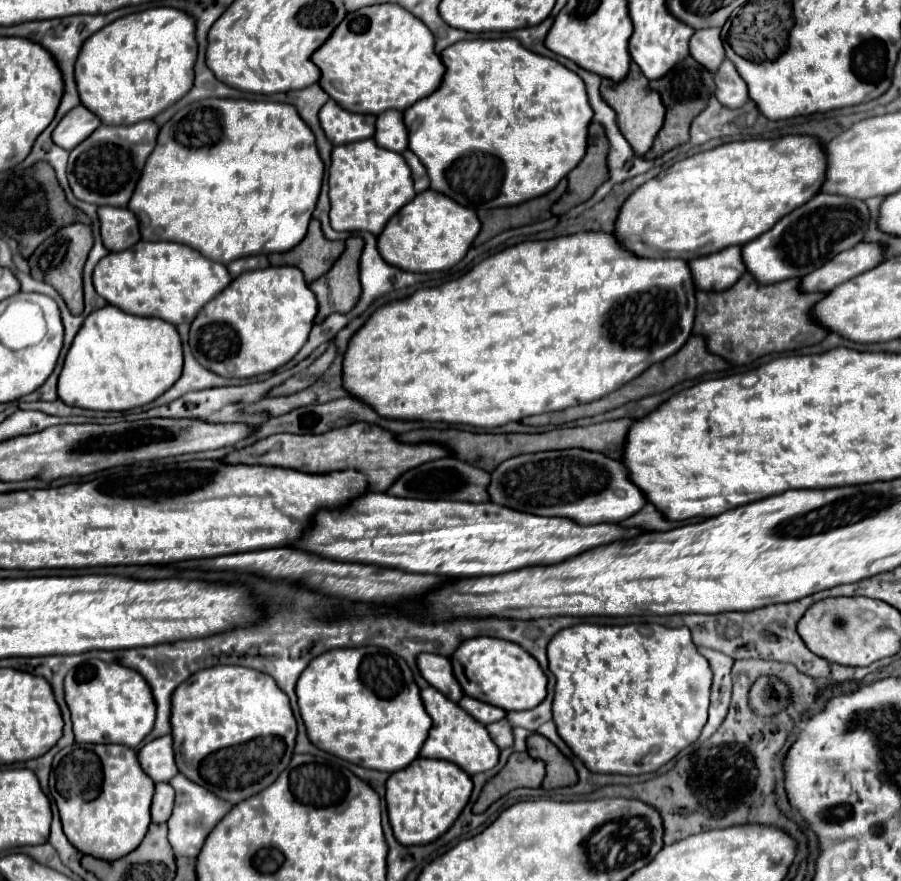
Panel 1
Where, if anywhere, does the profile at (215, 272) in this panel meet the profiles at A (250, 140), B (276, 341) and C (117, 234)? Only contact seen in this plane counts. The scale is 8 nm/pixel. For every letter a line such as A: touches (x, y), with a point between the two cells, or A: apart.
A: touches (187, 245)
B: touches (212, 299)
C: touches (125, 249)

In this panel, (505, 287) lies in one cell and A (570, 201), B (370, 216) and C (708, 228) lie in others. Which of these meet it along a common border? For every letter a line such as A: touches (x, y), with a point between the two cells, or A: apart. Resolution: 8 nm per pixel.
A: apart
B: apart
C: touches (645, 256)

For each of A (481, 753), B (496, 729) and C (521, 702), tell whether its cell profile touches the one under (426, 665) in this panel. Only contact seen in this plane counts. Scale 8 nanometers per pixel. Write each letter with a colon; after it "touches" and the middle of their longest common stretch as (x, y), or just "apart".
A: touches (443, 693)
B: apart
C: touches (455, 676)

